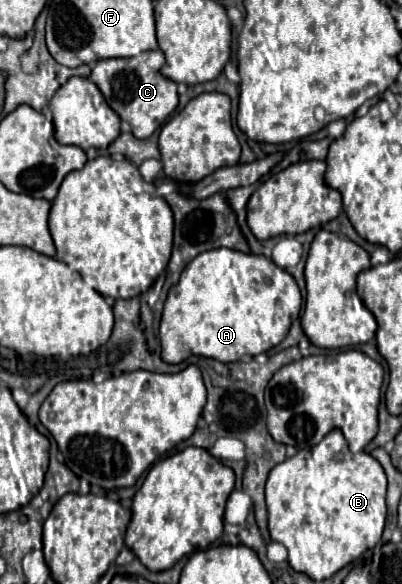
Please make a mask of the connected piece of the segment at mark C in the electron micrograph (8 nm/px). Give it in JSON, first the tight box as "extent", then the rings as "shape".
{"extent":[90,49,178,139],"shape":[[[154,49],[130,59],[102,59],[92,67],[90,79],[98,85],[104,99],[120,115],[120,119],[130,123],[132,133],[138,139],[150,137],[158,127],[166,123],[166,119],[178,107],[176,83],[160,73],[162,65],[164,53],[160,49]]]}

